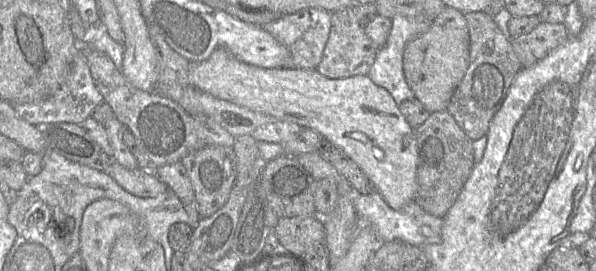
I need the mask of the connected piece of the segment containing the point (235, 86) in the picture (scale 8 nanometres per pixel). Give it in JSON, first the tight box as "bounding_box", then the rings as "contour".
{"bounding_box":[189,47,418,209],"contour":[[[218,47],[207,59],[190,63],[189,84],[220,100],[257,110],[303,128],[313,129],[326,143],[341,149],[358,165],[376,192],[392,209],[401,209],[414,201],[418,162],[415,128],[408,123],[391,94],[383,87],[374,84],[367,74],[332,79],[321,75],[316,69],[260,68],[240,61],[227,49]]]}

